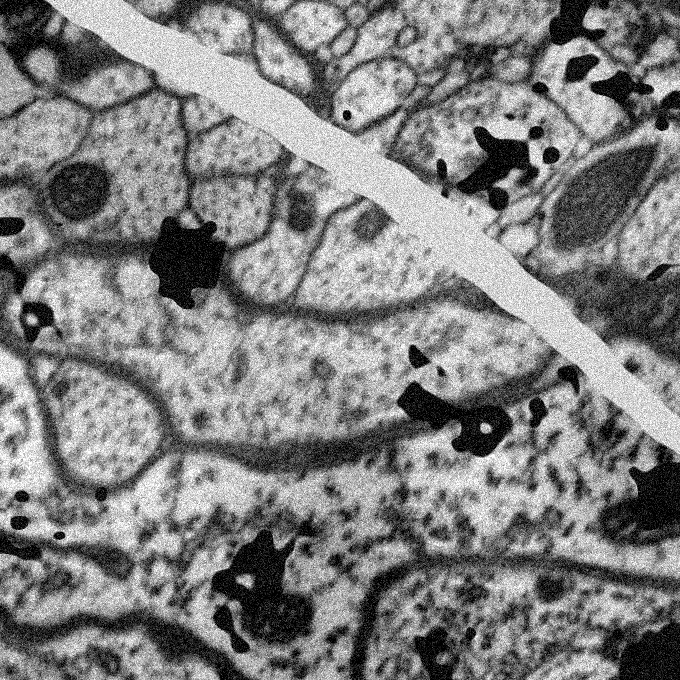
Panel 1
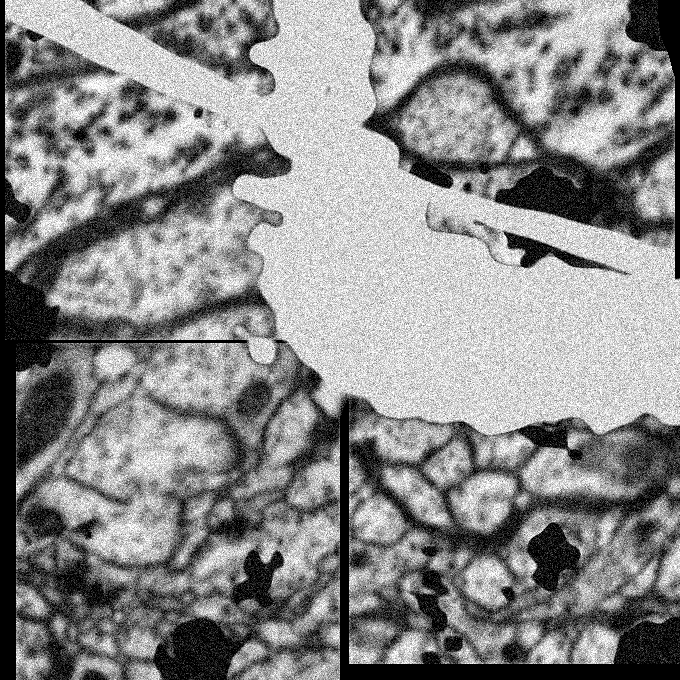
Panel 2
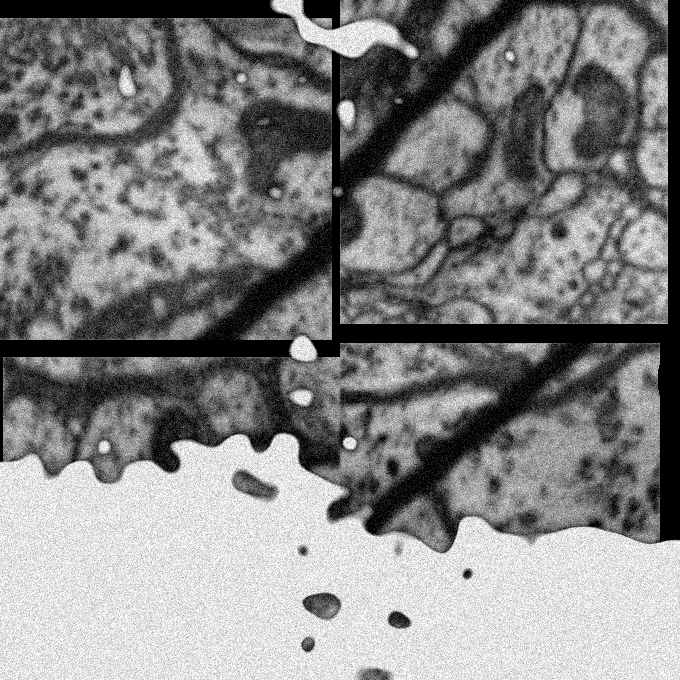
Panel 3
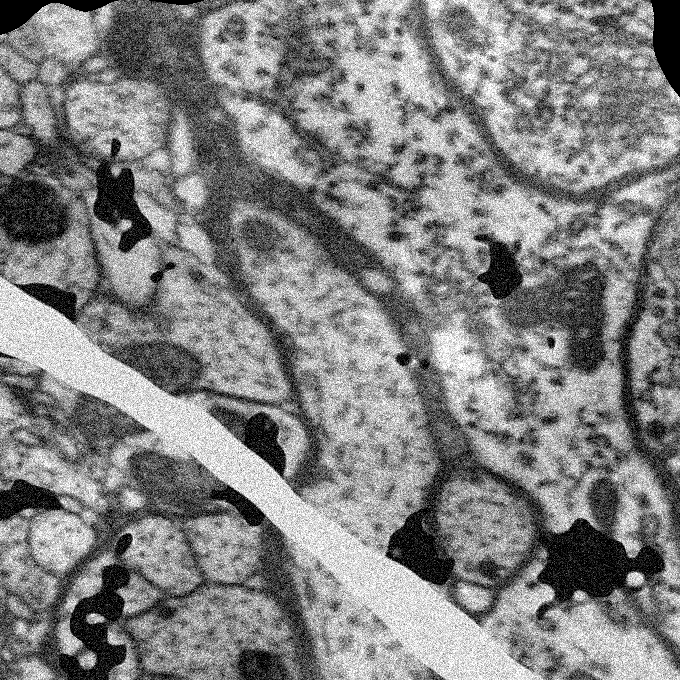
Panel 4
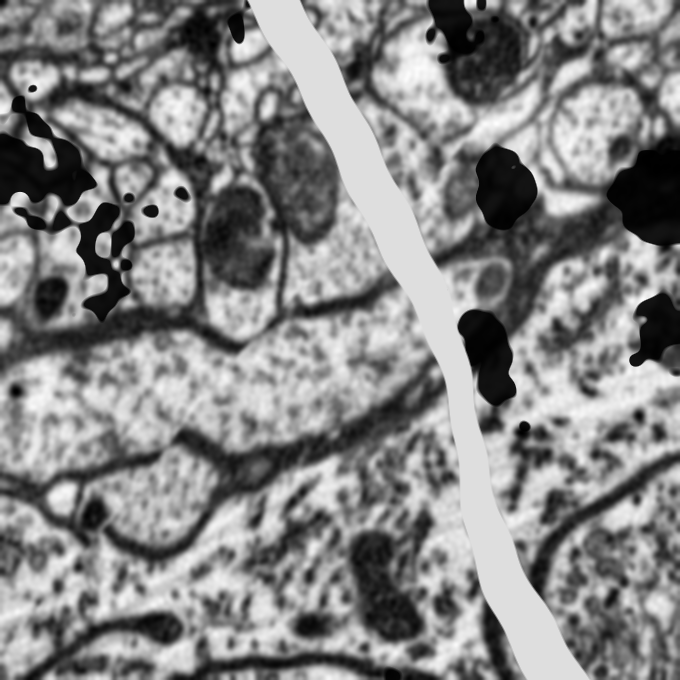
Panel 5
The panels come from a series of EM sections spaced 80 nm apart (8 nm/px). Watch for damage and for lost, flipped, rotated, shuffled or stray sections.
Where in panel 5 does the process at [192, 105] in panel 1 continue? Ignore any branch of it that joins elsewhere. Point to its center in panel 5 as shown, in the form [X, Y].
[130, 180]

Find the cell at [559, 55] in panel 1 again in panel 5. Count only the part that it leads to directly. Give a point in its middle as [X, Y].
[411, 76]

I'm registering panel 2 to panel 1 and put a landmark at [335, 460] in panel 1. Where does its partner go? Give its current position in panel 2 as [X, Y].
[245, 150]

